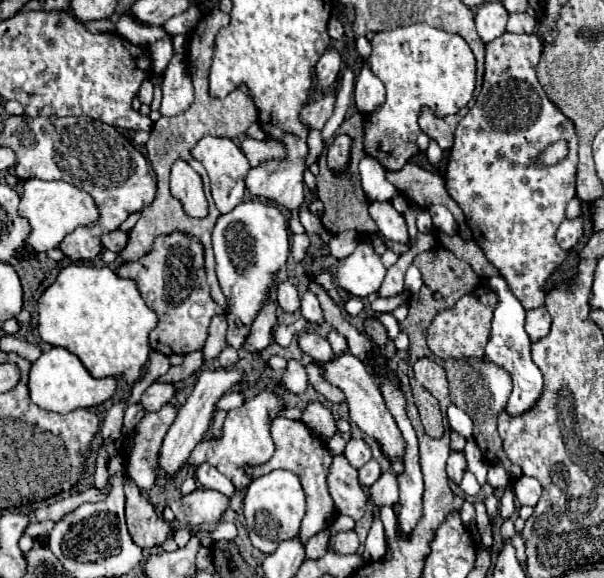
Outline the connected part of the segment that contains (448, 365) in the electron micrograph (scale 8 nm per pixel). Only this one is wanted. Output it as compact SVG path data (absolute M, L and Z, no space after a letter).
M462 358L462 360L436 360L436 362L446 370L452 404L456 404L460 410L464 410L472 418L474 440L476 440L478 448L482 450L484 458L488 460L488 464L500 464L504 470L508 470L510 478L520 478L522 470L520 470L520 466L514 466L508 460L508 456L504 454L502 442L498 436L498 428L496 428L496 418L504 410L508 396L512 392L512 380L508 378L508 372L500 370L500 366L488 366L488 362L484 362L484 360Z

